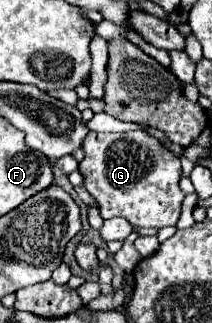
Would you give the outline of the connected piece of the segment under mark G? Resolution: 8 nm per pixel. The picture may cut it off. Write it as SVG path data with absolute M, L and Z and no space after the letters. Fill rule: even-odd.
M140 130L124 134L88 132L82 148L84 160L78 170L84 176L84 188L96 200L104 220L120 216L132 226L176 226L184 200L184 192L178 186L182 168L180 160L156 138Z

